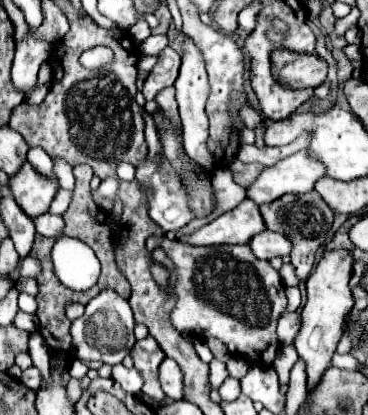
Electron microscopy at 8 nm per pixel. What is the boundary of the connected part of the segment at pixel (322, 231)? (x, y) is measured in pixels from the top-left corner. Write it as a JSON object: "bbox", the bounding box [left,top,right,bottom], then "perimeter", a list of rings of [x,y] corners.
{"bbox":[260,190,334,312],"perimeter":[[[312,190],[312,192],[306,192],[306,194],[286,194],[266,206],[260,208],[260,214],[264,218],[264,224],[268,230],[274,230],[274,232],[280,232],[284,234],[290,242],[292,242],[292,264],[294,268],[300,272],[300,284],[299,289],[301,292],[302,304],[298,308],[297,312],[303,307],[306,301],[306,288],[305,279],[310,270],[312,270],[312,264],[314,264],[314,254],[316,250],[326,242],[328,238],[328,232],[332,228],[332,218],[334,218],[334,212],[326,206],[326,202],[322,202],[322,198]]]}

